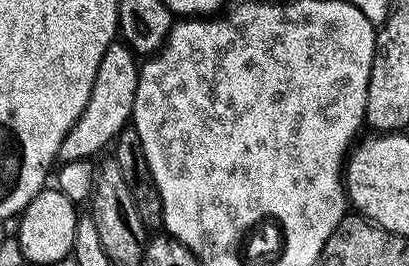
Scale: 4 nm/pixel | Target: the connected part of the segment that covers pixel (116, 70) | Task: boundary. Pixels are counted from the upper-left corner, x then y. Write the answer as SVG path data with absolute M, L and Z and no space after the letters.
M119 39L112 41L105 55L101 55L97 79L93 79L93 91L89 91L89 103L85 103L85 111L81 111L61 143L58 155L60 162L86 161L94 158L98 149L103 149L106 145L108 148L114 142L115 136L131 121L140 68L140 62L129 45L124 45Z

